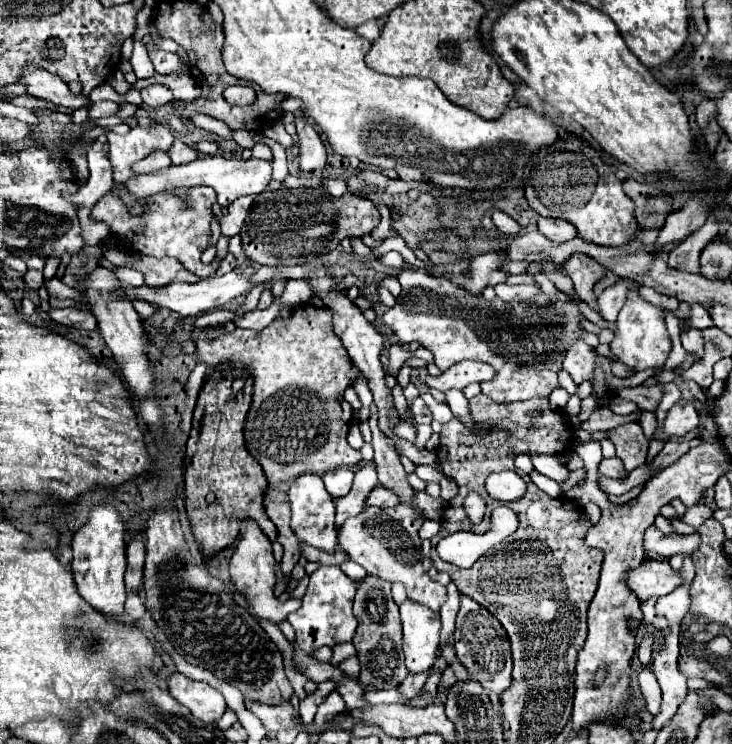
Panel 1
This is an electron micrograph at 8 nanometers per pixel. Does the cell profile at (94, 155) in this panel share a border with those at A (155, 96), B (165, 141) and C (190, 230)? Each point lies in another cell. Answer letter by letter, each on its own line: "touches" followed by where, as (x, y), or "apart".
A: apart
B: touches (111, 166)
C: touches (99, 200)

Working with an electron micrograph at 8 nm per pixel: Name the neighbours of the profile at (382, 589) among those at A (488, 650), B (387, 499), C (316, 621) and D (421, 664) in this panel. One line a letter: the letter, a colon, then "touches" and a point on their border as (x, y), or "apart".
A: apart
B: apart
C: touches (354, 613)
D: touches (401, 640)

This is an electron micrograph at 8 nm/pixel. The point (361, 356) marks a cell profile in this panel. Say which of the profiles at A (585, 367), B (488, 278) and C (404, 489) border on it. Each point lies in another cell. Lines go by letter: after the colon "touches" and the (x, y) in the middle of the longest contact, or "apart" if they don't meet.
A: apart
B: apart
C: touches (380, 426)

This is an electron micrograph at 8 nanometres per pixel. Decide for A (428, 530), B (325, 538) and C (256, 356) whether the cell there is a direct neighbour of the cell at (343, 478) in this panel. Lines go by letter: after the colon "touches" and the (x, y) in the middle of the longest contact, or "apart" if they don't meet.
A: apart
B: touches (326, 488)
C: touches (336, 468)

